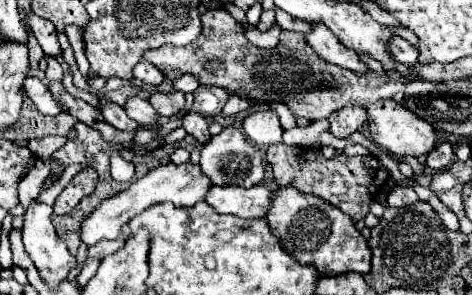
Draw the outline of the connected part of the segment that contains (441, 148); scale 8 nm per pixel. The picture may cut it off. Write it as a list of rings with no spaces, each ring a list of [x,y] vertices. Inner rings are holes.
[[[442,143],[438,145],[428,157],[426,157],[426,167],[432,171],[444,171],[454,159],[454,151],[450,143]]]

